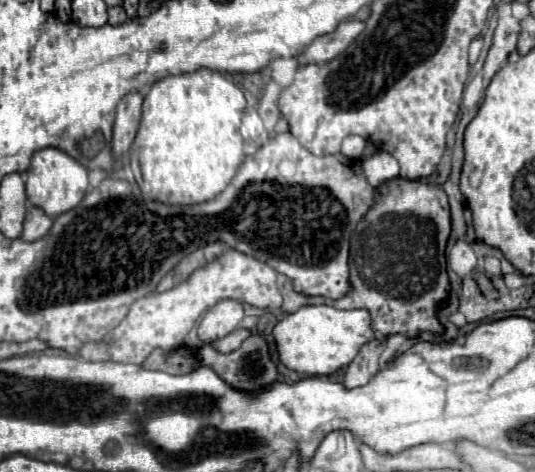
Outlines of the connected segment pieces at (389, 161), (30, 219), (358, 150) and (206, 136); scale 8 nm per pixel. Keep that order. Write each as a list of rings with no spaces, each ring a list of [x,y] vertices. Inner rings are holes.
[[[375,152],[367,160],[363,160],[363,172],[371,186],[379,186],[385,180],[393,180],[399,176],[399,164],[389,152]]]
[[[27,204],[27,214],[25,214],[25,222],[23,222],[21,240],[25,240],[25,242],[39,240],[47,234],[49,228],[51,228],[51,218],[43,210]]]
[[[349,136],[349,138],[341,144],[341,154],[345,154],[345,156],[351,158],[351,160],[357,160],[357,158],[361,158],[363,148],[365,148],[365,140],[363,140],[361,136]]]
[[[207,68],[155,82],[143,100],[143,116],[131,150],[139,188],[163,204],[201,204],[221,194],[243,162],[239,134],[243,110],[243,92],[223,74]]]

